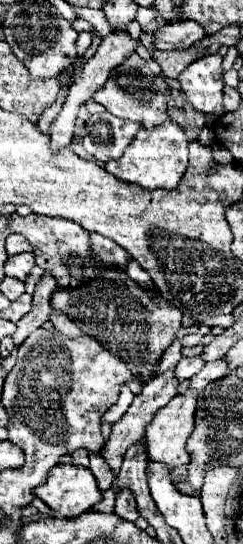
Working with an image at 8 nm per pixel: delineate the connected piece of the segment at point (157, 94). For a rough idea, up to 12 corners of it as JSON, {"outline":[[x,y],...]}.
{"outline":[[114,69],[92,99],[144,129],[168,121],[152,75]]}

